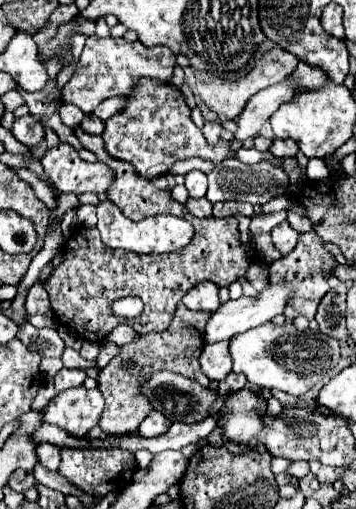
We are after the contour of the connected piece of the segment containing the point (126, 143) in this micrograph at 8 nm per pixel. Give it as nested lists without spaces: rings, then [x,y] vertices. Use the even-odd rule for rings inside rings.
[[[141,80],[137,90],[129,96],[129,102],[123,112],[111,116],[105,122],[105,132],[101,134],[105,140],[105,148],[111,156],[119,160],[127,160],[135,166],[135,170],[151,180],[155,176],[165,174],[175,160],[185,160],[199,156],[203,160],[211,160],[215,164],[235,156],[237,160],[245,164],[253,164],[259,160],[273,162],[275,166],[281,166],[281,158],[267,152],[259,152],[255,148],[239,148],[237,152],[231,150],[231,142],[219,140],[215,146],[209,146],[201,134],[201,130],[191,122],[189,106],[185,104],[179,90],[175,90],[169,84],[161,84],[157,80]]]

